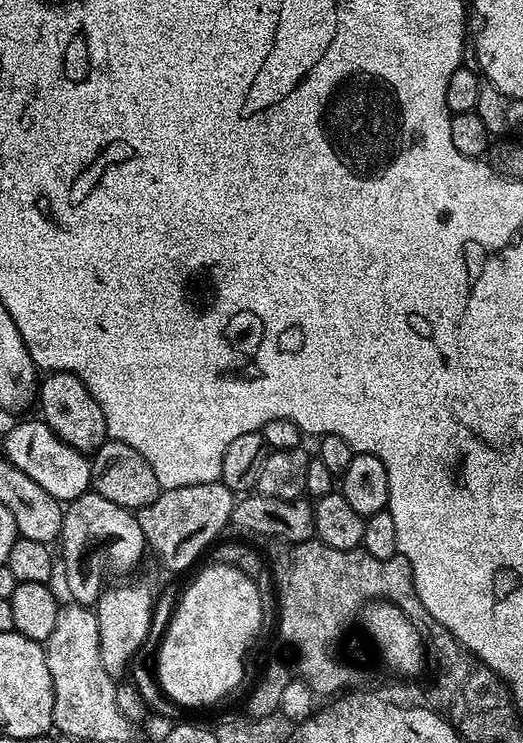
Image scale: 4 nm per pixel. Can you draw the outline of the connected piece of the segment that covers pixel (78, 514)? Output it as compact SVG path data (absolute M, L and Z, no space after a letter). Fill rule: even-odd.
M91 490L84 492L77 500L67 501L58 541L58 556L62 561L62 572L64 568L64 584L75 603L95 605L109 583L108 576L130 571L143 558L144 552L144 535L135 511L118 506L110 502L110 498L102 498L102 494Z

